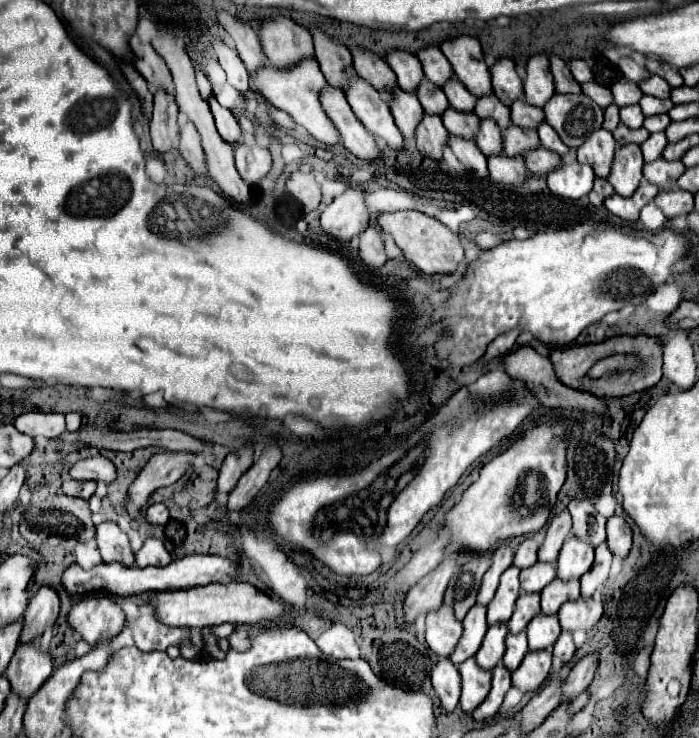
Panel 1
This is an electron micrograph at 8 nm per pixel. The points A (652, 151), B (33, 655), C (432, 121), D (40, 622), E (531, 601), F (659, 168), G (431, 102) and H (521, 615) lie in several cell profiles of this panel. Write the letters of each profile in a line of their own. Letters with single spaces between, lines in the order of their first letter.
A
B
C
D
E H
F
G

